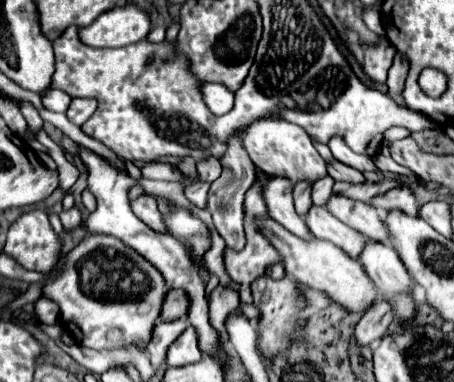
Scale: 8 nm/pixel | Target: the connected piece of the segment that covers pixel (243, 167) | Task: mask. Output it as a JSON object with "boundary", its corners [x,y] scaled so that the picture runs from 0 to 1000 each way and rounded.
{"boundary":[[[515,346],[502,361],[502,387],[498,387],[493,408],[485,414],[485,429],[489,429],[485,466],[476,466],[463,482],[458,550],[467,560],[471,597],[489,618],[498,649],[529,654],[542,639],[542,618],[537,618],[537,508],[546,503],[546,492],[564,471],[564,435],[555,429],[555,419],[546,414],[546,403],[533,382],[533,346]]]}

